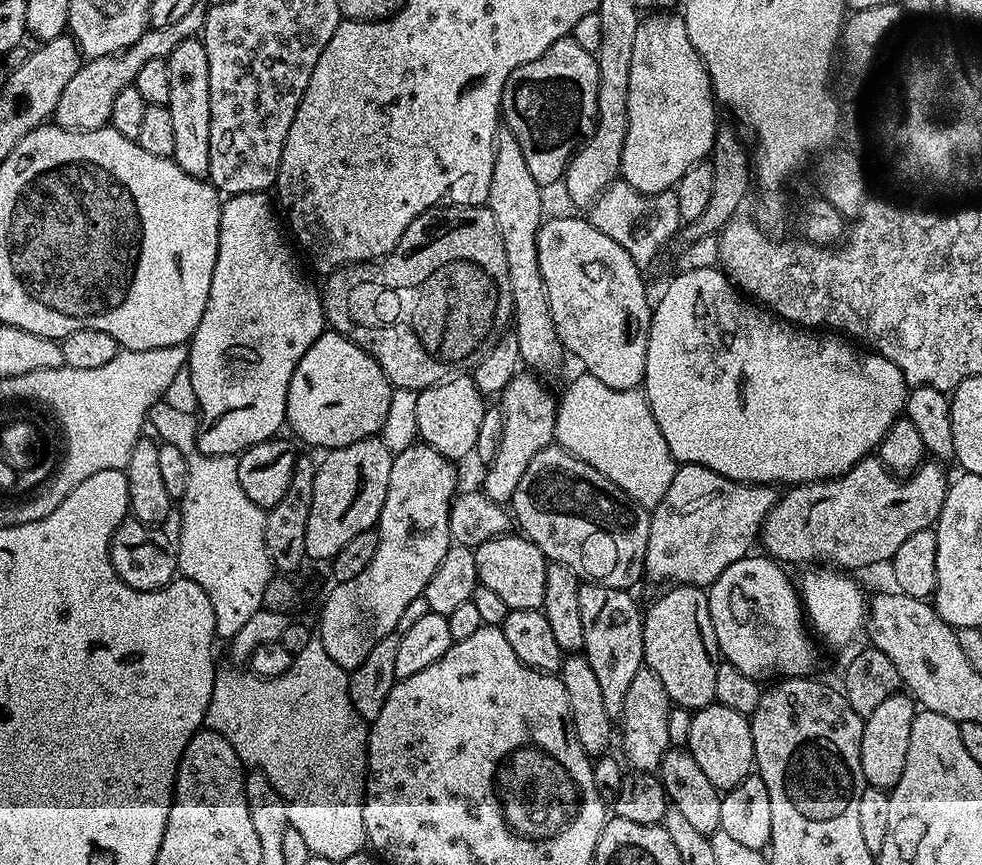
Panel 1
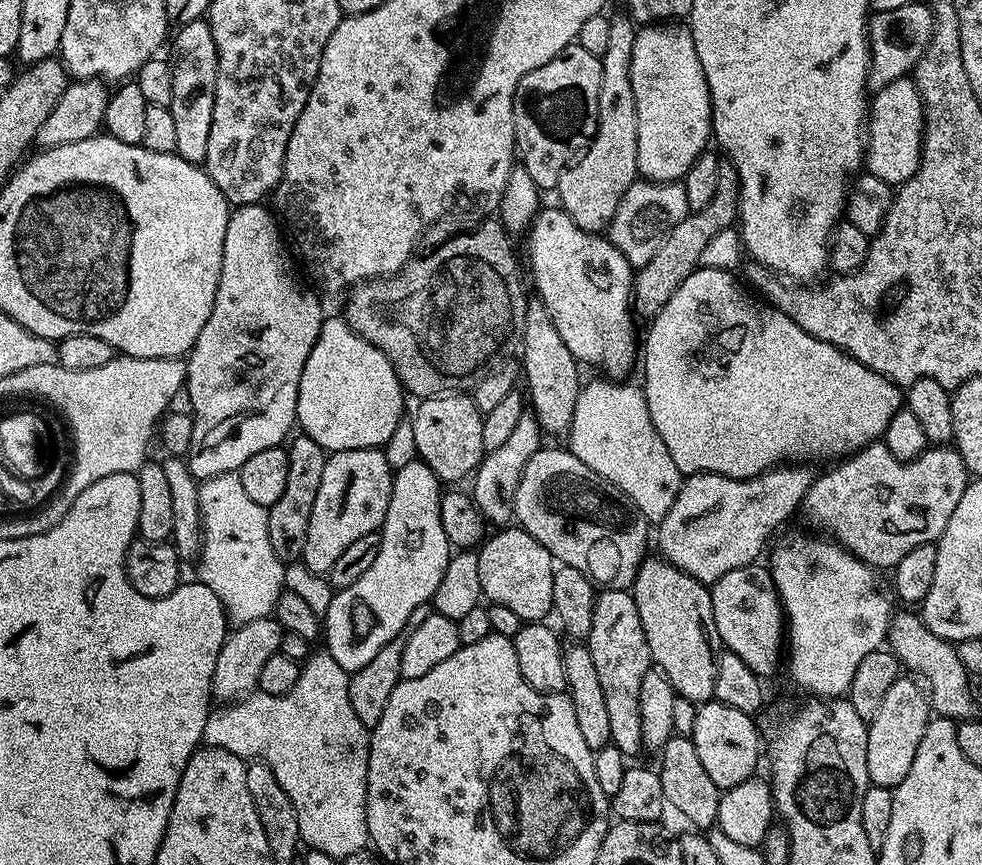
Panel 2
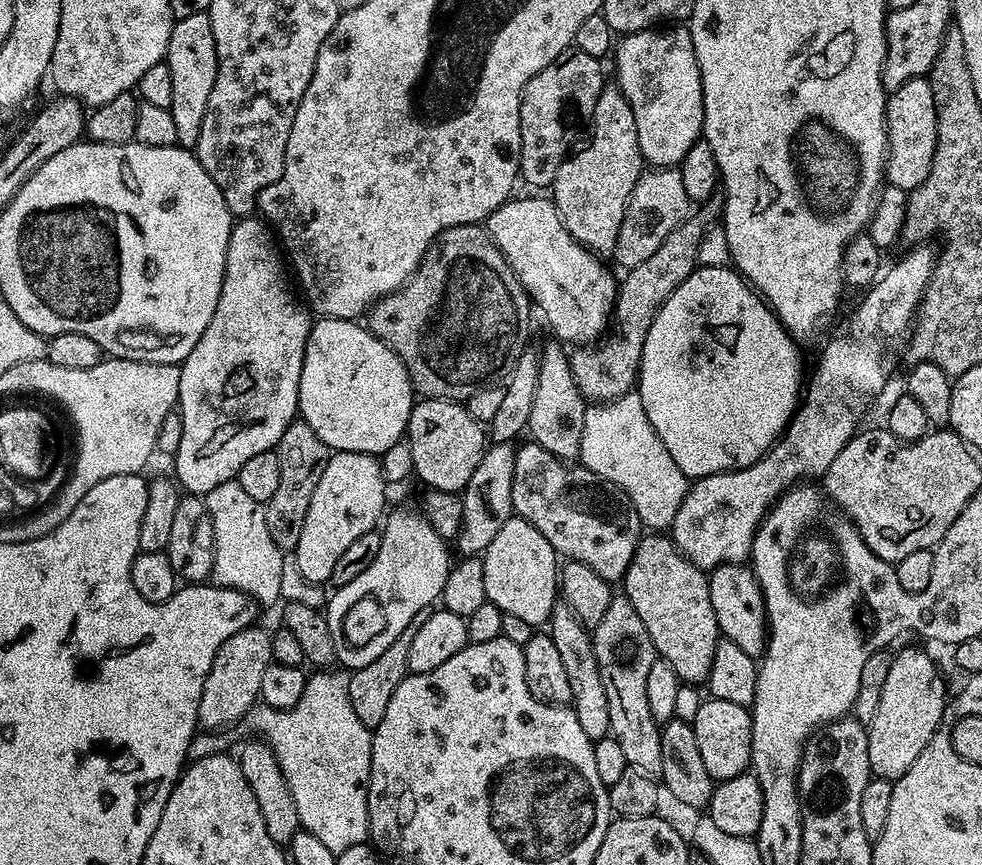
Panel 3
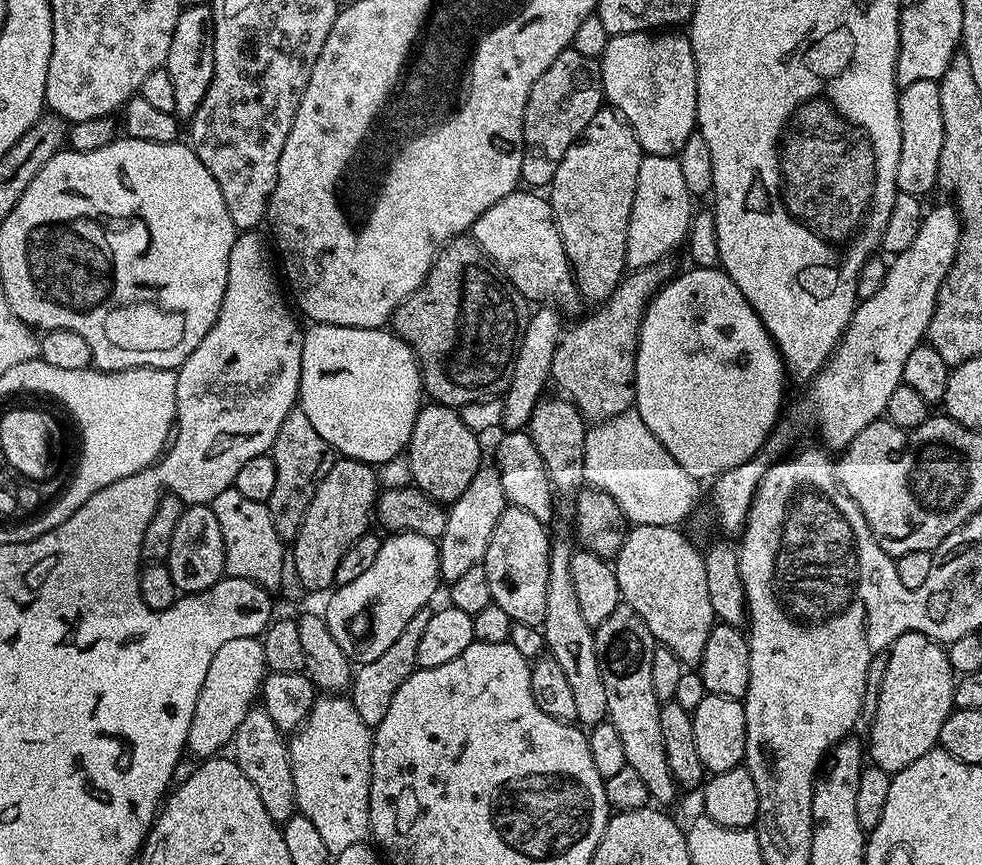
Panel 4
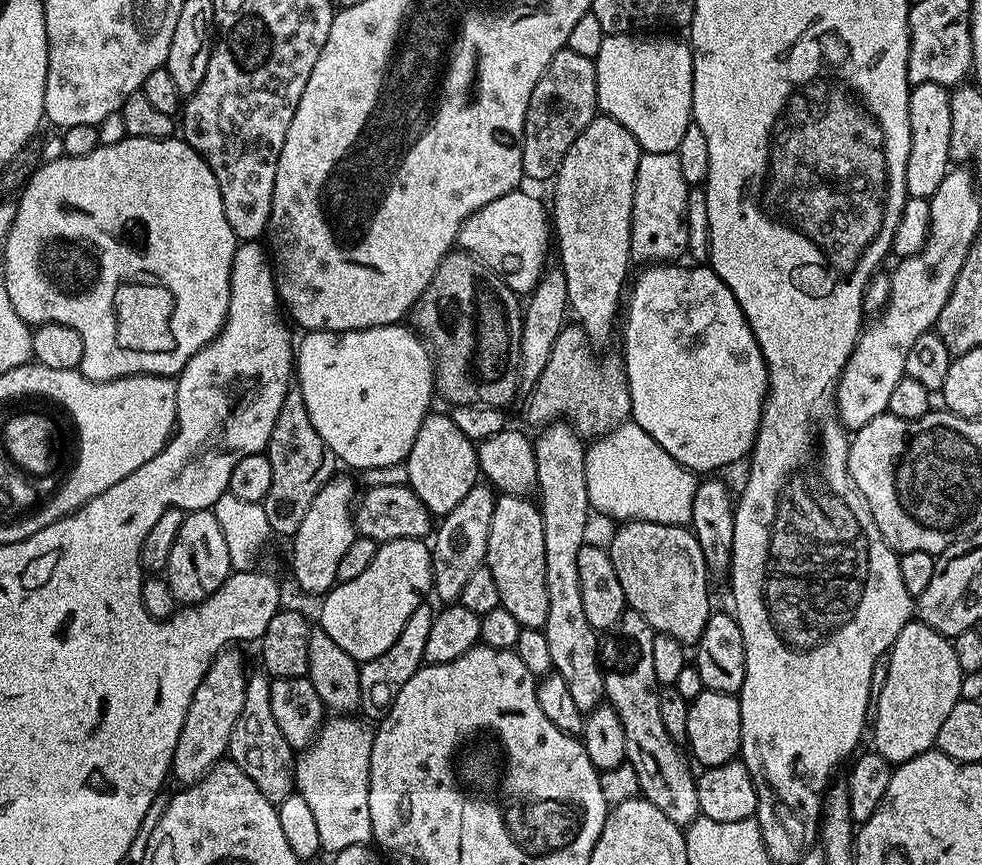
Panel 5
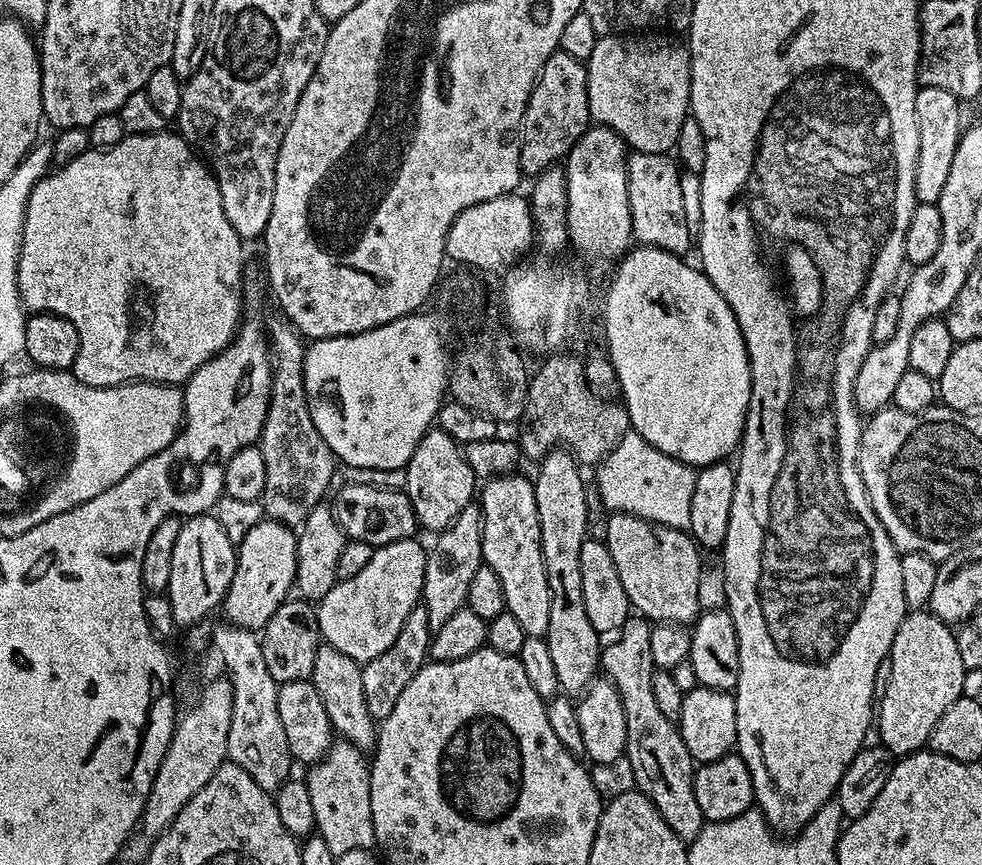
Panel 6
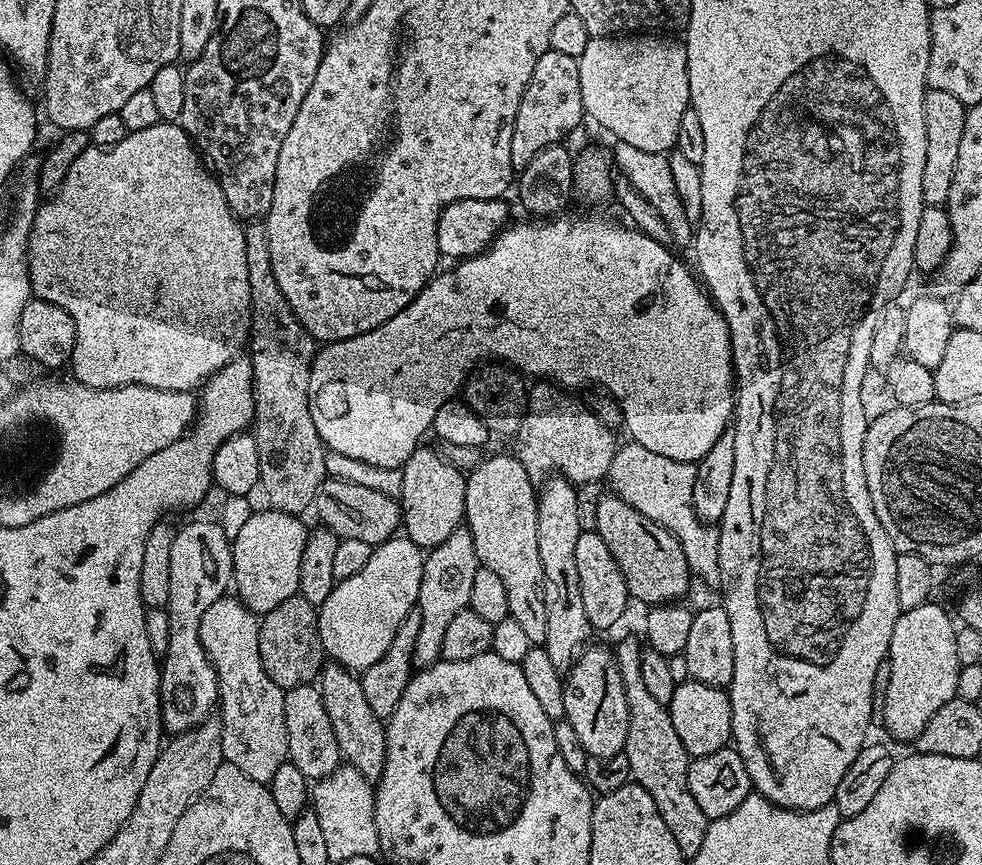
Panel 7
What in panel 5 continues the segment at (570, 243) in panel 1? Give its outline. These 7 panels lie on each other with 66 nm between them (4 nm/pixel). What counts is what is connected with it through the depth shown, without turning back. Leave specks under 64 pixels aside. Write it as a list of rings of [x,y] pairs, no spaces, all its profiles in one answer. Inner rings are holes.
[[[525,190],[502,194],[494,202],[486,202],[482,210],[470,214],[466,222],[460,224],[458,244],[494,270],[518,294],[531,294],[540,277],[546,271],[548,248],[550,252],[550,212],[536,196]]]

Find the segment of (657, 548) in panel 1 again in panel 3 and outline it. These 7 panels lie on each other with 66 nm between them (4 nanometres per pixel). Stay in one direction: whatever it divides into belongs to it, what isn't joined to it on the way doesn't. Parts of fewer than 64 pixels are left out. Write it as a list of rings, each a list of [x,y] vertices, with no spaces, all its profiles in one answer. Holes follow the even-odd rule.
[[[928,246],[909,247],[912,249],[861,295],[865,296],[861,298],[856,313],[849,318],[848,329],[825,346],[812,381],[809,384],[807,381],[802,403],[792,415],[792,421],[788,423],[783,434],[768,447],[764,456],[758,458],[758,462],[733,472],[719,472],[699,477],[689,487],[686,498],[682,498],[682,506],[678,506],[678,514],[674,514],[670,535],[676,549],[687,560],[694,562],[694,566],[711,570],[723,564],[744,564],[751,557],[756,531],[764,521],[768,509],[797,482],[812,482],[823,477],[824,472],[830,470],[830,462],[838,458],[842,446],[846,446],[846,442],[850,442],[856,435],[856,423],[859,422],[868,399],[878,395],[884,388],[884,359],[900,339],[901,343],[909,335],[916,312],[920,308],[920,299],[924,296],[926,286],[932,277],[937,253],[924,247]]]

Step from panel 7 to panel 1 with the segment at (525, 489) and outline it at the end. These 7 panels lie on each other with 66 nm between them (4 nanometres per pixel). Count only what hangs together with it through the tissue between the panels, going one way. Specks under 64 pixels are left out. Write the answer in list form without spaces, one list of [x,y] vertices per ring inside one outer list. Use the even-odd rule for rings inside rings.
[[[509,534],[490,538],[474,550],[474,562],[478,566],[479,583],[484,584],[486,590],[494,590],[494,594],[498,594],[498,598],[502,598],[502,602],[506,602],[510,610],[543,609],[546,598],[546,570],[550,561],[542,554],[542,550],[538,550],[538,546],[534,546],[534,542],[528,540],[527,536]]]

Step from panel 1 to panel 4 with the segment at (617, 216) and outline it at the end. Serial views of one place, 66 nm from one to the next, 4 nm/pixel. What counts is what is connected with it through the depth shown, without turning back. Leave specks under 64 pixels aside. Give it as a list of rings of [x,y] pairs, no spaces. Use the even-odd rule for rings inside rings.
[[[641,155],[634,206],[630,210],[630,226],[626,230],[625,265],[635,270],[669,259],[673,255],[671,252],[687,241],[688,227],[694,215],[692,203],[693,194],[686,190],[682,166],[676,156]]]

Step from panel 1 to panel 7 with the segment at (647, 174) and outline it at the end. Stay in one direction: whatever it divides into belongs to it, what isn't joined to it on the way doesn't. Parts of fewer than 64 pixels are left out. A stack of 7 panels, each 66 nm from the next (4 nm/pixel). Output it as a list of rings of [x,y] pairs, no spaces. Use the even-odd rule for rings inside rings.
[[[617,34],[594,36],[579,56],[578,78],[582,78],[582,106],[587,119],[601,124],[612,138],[637,150],[671,153],[676,147],[682,114],[690,107],[688,59],[679,39],[667,40],[664,34]]]

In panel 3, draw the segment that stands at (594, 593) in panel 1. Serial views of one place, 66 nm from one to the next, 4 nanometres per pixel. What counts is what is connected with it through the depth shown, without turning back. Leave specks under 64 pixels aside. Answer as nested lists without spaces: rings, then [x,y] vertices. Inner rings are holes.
[[[616,594],[613,595],[610,606],[606,606],[602,622],[598,622],[598,626],[591,629],[590,635],[602,674],[602,686],[606,686],[606,703],[610,709],[610,734],[626,753],[629,768],[637,768],[642,770],[642,774],[659,777],[662,770],[661,725],[650,714],[650,702],[646,699],[646,678],[650,678],[650,666],[654,666],[658,659],[656,647],[650,638],[650,630],[646,630],[646,622],[638,618],[638,610],[630,606],[627,598],[623,594]]]

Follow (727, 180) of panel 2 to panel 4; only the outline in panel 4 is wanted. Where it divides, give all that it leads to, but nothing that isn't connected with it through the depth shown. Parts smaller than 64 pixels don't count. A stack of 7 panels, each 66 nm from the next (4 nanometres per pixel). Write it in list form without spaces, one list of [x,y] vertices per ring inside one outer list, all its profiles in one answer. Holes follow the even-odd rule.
[[[671,259],[654,262],[654,266],[646,266],[629,271],[620,285],[608,295],[602,306],[593,316],[588,316],[570,327],[563,333],[554,350],[551,383],[556,383],[561,388],[563,395],[575,404],[581,416],[588,422],[609,420],[618,414],[629,411],[636,402],[636,351],[642,318],[648,309],[652,297],[672,279],[674,269]]]

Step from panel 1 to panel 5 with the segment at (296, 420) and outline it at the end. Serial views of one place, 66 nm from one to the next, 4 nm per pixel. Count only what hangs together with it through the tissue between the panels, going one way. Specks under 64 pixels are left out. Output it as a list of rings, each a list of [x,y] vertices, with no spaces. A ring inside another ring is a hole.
[[[404,322],[363,328],[360,332],[308,330],[303,335],[304,341],[301,344],[299,341],[294,356],[294,376],[306,402],[310,422],[314,422],[314,430],[322,434],[322,442],[330,446],[337,461],[359,470],[405,463],[414,438],[418,438],[418,430],[433,407],[436,378],[428,345]]]

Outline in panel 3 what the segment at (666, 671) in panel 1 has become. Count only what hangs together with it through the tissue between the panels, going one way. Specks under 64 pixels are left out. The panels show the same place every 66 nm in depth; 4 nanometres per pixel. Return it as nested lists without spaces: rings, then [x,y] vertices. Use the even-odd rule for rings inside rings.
[[[648,534],[636,548],[634,558],[624,575],[622,587],[622,594],[630,602],[630,606],[638,610],[638,618],[646,622],[646,630],[650,630],[650,638],[654,642],[659,659],[665,660],[685,685],[703,685],[710,674],[710,662],[714,658],[716,641],[721,639],[718,618],[710,602],[710,586],[705,569],[694,566],[694,562],[687,560],[676,549],[671,535]]]

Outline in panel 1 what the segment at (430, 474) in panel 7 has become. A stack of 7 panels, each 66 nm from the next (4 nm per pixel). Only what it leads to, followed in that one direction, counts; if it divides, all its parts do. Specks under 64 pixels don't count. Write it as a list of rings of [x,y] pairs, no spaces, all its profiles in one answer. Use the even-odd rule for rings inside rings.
[[[457,374],[441,384],[423,388],[416,397],[419,439],[453,462],[471,457],[486,409],[486,397],[480,393],[471,375]]]

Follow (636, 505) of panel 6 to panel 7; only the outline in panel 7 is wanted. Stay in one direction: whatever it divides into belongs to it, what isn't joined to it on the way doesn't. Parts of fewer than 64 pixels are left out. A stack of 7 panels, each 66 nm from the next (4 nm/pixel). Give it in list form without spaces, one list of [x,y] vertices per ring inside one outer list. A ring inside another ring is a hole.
[[[635,442],[621,443],[614,454],[614,462],[610,462],[610,470],[606,477],[612,483],[611,491],[622,502],[634,506],[638,514],[646,514],[654,522],[661,524],[682,546],[689,565],[708,564],[708,568],[696,568],[695,579],[709,584],[713,590],[719,589],[720,571],[718,570],[718,542],[720,533],[711,524],[699,520],[692,505],[694,494],[695,463],[678,462],[674,458],[662,458],[662,454],[654,454],[654,450],[646,450],[646,446]]]

